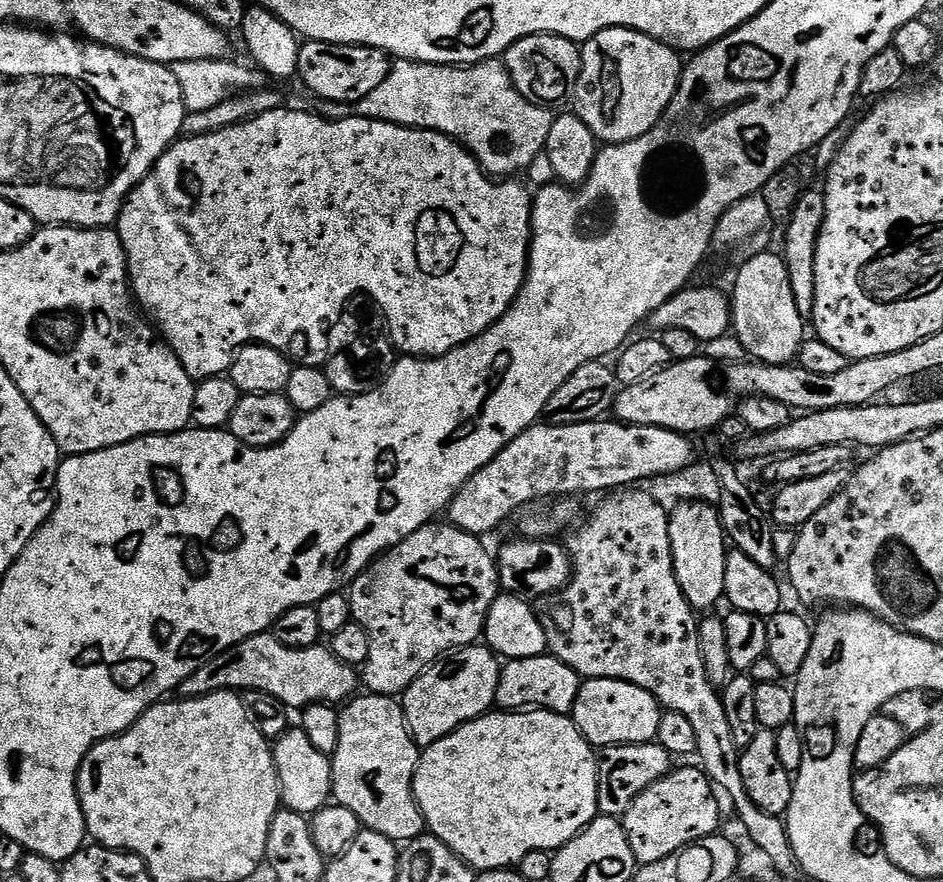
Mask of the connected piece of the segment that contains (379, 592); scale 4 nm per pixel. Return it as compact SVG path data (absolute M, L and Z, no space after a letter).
M433 522L423 524L414 534L410 534L402 542L398 542L388 551L380 553L350 585L350 599L352 602L352 619L361 624L370 634L370 658L362 665L362 684L369 693L374 696L399 697L404 693L423 672L435 664L441 656L447 656L449 652L455 652L458 648L467 648L475 645L483 637L484 623L490 614L490 606L494 606L497 596L501 595L500 576L496 573L496 562L493 553L484 549L484 540L478 536L472 536L456 527L451 522Z

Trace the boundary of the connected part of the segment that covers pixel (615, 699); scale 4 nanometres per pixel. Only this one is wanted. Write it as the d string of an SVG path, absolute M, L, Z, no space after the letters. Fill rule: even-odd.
M585 679L578 690L578 698L570 713L577 730L589 744L595 740L608 740L611 744L650 744L658 734L660 704L642 686L634 686L625 680Z

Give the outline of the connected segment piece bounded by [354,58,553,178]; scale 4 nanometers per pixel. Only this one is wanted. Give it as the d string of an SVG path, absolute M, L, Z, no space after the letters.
M500 58L463 66L396 60L390 74L386 74L386 82L380 83L374 91L366 94L366 98L358 101L354 112L367 120L401 124L404 128L422 128L425 132L440 132L464 145L492 178L511 177L519 168L528 168L536 159L541 159L553 118L553 113L545 105L530 102L512 85L508 67Z

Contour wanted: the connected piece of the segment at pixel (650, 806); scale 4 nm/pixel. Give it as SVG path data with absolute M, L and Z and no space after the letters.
M699 767L679 768L642 790L642 794L638 794L624 811L624 833L630 842L630 850L634 850L637 865L658 862L658 858L666 858L689 844L717 835L720 804L716 801L712 781Z

